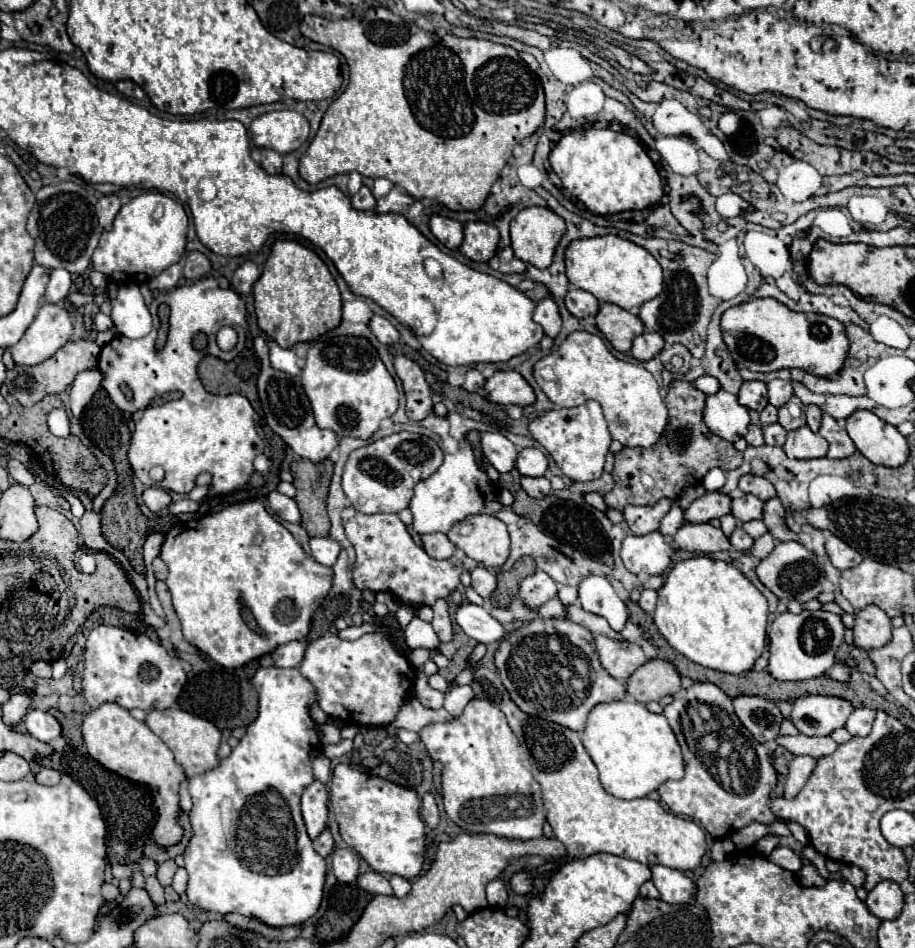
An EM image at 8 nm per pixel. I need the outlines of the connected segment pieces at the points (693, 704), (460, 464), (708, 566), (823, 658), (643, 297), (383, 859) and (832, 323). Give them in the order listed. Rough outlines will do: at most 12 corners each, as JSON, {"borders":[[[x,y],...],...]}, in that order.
{"borders":[[[696,682],[664,716],[686,776],[658,788],[714,838],[774,822],[774,756]],[[468,442],[414,488],[418,534],[500,510]],[[680,560],[654,624],[692,662],[750,670],[768,604],[732,564]],[[784,612],[768,628],[768,674],[826,674],[844,642],[838,614]],[[614,234],[570,242],[568,280],[600,302],[640,308],[662,268]],[[334,768],[344,842],[378,874],[420,876],[416,790]],[[774,298],[728,308],[720,326],[752,372],[842,368],[842,322]]]}

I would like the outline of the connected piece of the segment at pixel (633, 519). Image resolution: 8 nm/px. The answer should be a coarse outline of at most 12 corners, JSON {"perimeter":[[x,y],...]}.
{"perimeter":[[672,500],[656,506],[628,504],[624,508],[632,534],[658,530]]}

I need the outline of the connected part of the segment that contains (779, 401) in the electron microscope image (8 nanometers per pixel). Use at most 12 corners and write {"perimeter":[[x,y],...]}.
{"perimeter":[[786,380],[768,382],[768,402],[780,408],[792,396]]}

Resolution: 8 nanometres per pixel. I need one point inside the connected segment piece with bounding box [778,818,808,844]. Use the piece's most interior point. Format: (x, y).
(798, 832)

